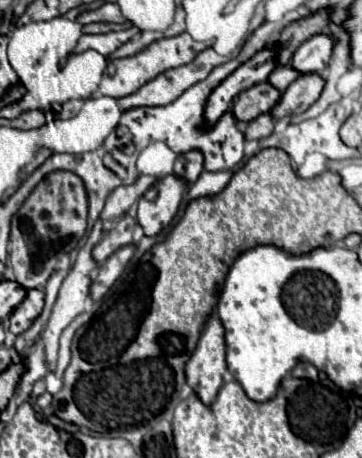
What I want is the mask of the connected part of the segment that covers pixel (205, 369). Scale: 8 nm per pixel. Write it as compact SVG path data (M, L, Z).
M211 314L205 322L201 340L187 362L187 384L197 392L203 404L211 404L217 398L225 372L225 340L221 340L217 314Z

